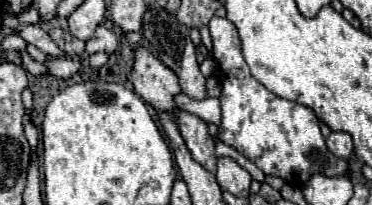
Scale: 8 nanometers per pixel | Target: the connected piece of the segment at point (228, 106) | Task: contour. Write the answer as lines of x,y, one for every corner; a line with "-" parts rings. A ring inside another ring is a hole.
213,17
209,29
213,39
213,59
223,73
223,89
219,97
223,119
219,125
217,141
235,147
265,175
281,177
287,185
303,187
317,173
325,177
347,175
349,163
335,157
327,149
319,129
319,119
315,117
313,109
273,95
251,75
241,53
237,27
225,17

